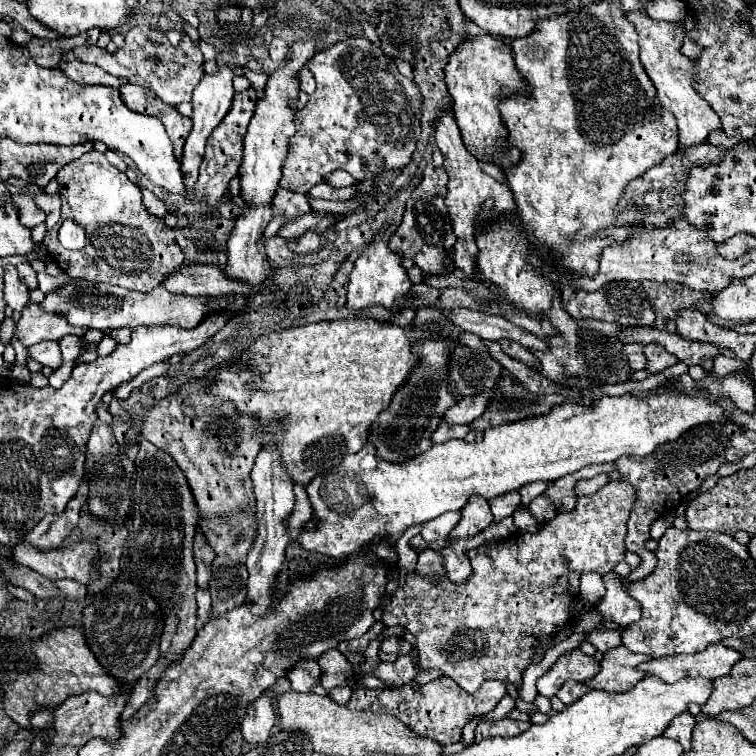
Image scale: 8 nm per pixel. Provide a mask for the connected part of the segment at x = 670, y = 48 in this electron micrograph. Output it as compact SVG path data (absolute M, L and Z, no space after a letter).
M641 10L627 12L627 20L635 26L635 30L639 34L641 64L657 88L661 106L665 110L669 110L677 120L681 150L685 150L687 146L705 142L713 130L721 128L721 120L713 112L713 108L709 108L709 104L705 100L701 100L701 96L697 96L697 92L693 92L693 86L691 86L693 84L693 64L685 62L685 56L681 56L681 52L679 52L681 40L685 38L683 24L653 20Z

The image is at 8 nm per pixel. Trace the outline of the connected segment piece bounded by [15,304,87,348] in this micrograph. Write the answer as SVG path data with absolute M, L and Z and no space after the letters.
M27 304L17 322L15 338L19 338L29 348L41 340L61 340L67 334L83 336L85 332L87 328L71 326L65 316L49 314L39 304Z

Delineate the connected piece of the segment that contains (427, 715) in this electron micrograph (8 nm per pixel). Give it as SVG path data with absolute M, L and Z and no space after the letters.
M441 676L433 682L427 684L405 684L399 686L395 690L353 690L347 706L351 710L369 710L369 712L389 712L391 716L397 716L399 720L405 720L405 724L409 724L409 728L413 728L413 732L417 732L419 736L429 736L433 740L439 740L439 744L447 746L453 742L459 742L463 736L463 726L473 718L473 716L481 716L491 712L497 702L507 694L503 684L497 684L497 680L493 682L485 682L475 694L467 694L463 688L459 688L453 680L449 680L447 676Z

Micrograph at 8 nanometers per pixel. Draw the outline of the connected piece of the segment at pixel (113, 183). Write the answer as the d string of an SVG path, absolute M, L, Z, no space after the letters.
M93 150L85 154L81 160L61 168L57 176L61 182L59 191L69 210L67 216L87 230L87 244L81 252L65 250L53 230L43 238L51 260L57 262L67 276L149 292L183 266L185 256L175 242L173 230L161 218L149 214L139 188L129 182L127 174L109 164L101 152Z

